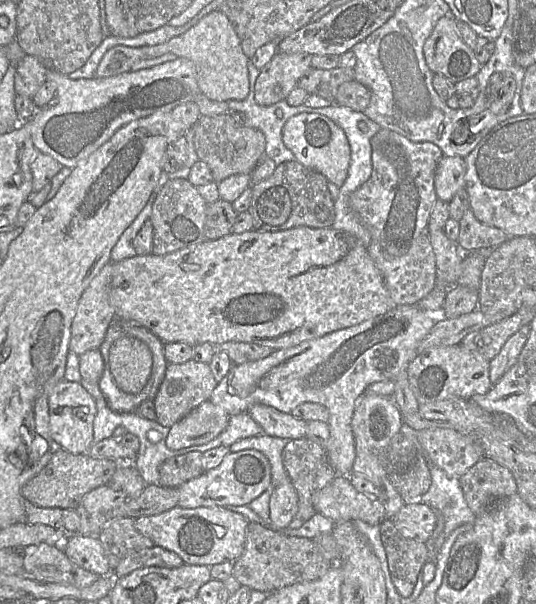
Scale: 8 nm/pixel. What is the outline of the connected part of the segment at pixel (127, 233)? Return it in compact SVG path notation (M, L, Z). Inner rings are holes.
M163 170L147 204L136 217L136 219L131 223L131 225L123 232L123 234L120 236L119 240L113 247L111 251L112 262L119 262L126 258L134 257L135 255L137 255L133 247L133 240L144 225L145 221L148 219L150 220L155 199L163 186L169 180L169 174Z

